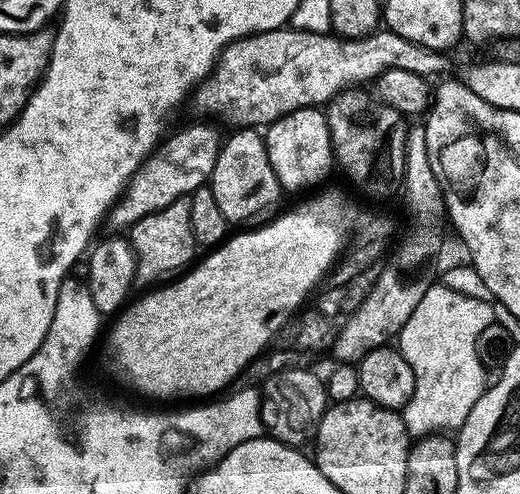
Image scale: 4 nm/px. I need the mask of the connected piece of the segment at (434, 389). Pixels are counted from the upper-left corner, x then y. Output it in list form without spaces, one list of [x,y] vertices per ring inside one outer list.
[[[433,282],[429,289],[422,296],[422,300],[415,306],[413,314],[406,319],[406,324],[402,326],[398,335],[398,347],[402,355],[406,358],[406,362],[410,362],[410,370],[414,370],[414,394],[409,398],[407,404],[402,409],[404,417],[404,425],[408,427],[409,433],[413,437],[419,438],[429,434],[438,434],[443,430],[459,430],[466,422],[466,418],[470,414],[470,410],[474,410],[474,402],[478,402],[478,398],[483,394],[486,387],[486,379],[484,380],[485,361],[480,358],[480,335],[482,330],[486,330],[490,325],[497,323],[497,309],[491,303],[483,301],[481,298],[467,297],[466,294],[460,294],[456,290],[448,289],[444,283]]]

